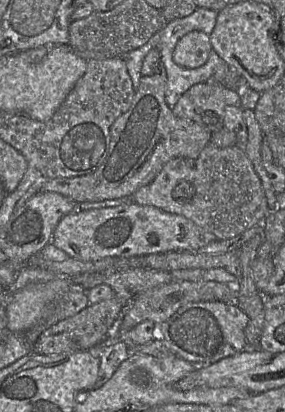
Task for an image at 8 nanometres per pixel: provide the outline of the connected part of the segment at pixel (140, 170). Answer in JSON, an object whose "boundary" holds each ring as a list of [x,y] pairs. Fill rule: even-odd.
{"boundary":[[[153,48],[144,58],[139,88],[131,106],[110,128],[110,146],[99,168],[88,175],[51,179],[40,192],[59,193],[77,204],[131,197],[140,187],[151,183],[171,159],[198,158],[210,143],[211,133],[199,124],[173,114],[165,100],[166,82],[160,51]]]}

